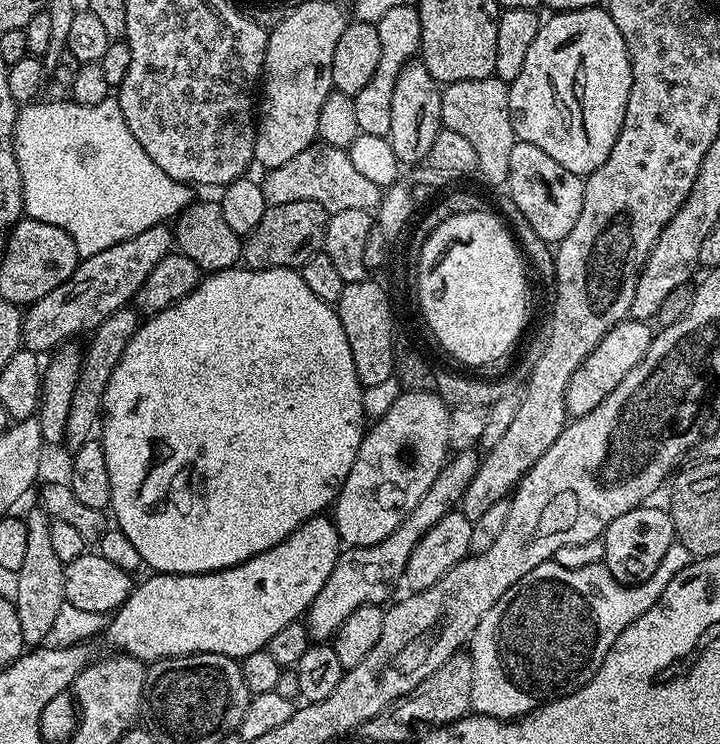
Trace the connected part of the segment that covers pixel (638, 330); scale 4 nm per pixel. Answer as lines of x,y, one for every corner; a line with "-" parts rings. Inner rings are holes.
631,318
621,320
610,329
602,338
602,342
594,346
594,350
585,358
582,366
574,372
570,386
566,386
569,417
590,414
590,410
594,410
594,406
598,406
598,402
602,402
602,398
606,398
606,394
610,394
610,390
614,390
614,386
618,386
618,382
622,382
622,378
626,378
626,374
630,374
630,370
634,370
634,366
642,362
642,358
646,358
646,350
650,350
653,335
654,328
651,323

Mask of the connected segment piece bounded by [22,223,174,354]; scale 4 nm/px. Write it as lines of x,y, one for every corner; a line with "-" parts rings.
163,223
150,226
150,230
142,230
142,234
134,234
134,238
126,238
126,242
118,242
118,246
110,246
110,250
102,250
102,254
83,257
74,274
66,278
62,286
54,286
50,294
27,305
23,347
29,352
48,354
72,342
83,332
95,332
106,318
110,318
110,314
135,301
142,282
150,278
150,270
154,270
162,258
169,256
173,248
173,229

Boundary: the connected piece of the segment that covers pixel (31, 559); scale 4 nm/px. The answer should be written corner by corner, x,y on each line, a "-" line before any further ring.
43,507
40,508
34,509
32,513
27,513
23,517
28,527
26,530
26,554
23,555
22,566
14,574
14,580
16,580
14,603
16,613
18,614
18,626
22,626
22,638
25,645
28,646
43,645
51,637
54,618
58,614
58,610
62,610
62,606
66,602
64,598
65,565
60,561
58,554
53,549
52,543
50,543
50,526
52,525
53,517

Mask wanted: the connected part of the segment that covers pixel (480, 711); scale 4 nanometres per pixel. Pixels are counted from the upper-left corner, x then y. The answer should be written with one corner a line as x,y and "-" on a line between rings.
674,542
670,546
670,550
666,550
666,554
662,554
662,562
658,562
658,570
654,570
654,574
650,574
650,578
646,578
638,584
621,584
614,578
614,574
610,574
610,570
605,568
603,563
581,568
567,568
555,562
534,566
534,570
530,570
530,574
526,574
526,578
522,578
514,586
510,586
510,590
506,590
506,594
502,594
502,598
498,598
498,602
494,602
494,606
490,606
490,610
486,610
482,622
478,622
478,626
474,630
470,641
470,655
474,662
474,682
470,690
471,711
478,716
515,720
527,716
541,704
547,704
549,700
555,700
557,696
569,696
571,692
576,692
582,686
586,686
586,682
590,682
596,677
596,671
602,666
606,654
610,654
610,646
614,646
618,634
622,634
622,630
626,630
626,626
630,626
630,622
642,618
642,614
646,614
646,610
655,606
658,598
662,598
662,590
666,590
666,586
670,586
674,574
678,574
678,570
686,570
686,566
692,563
693,559
690,550
686,550
686,546

